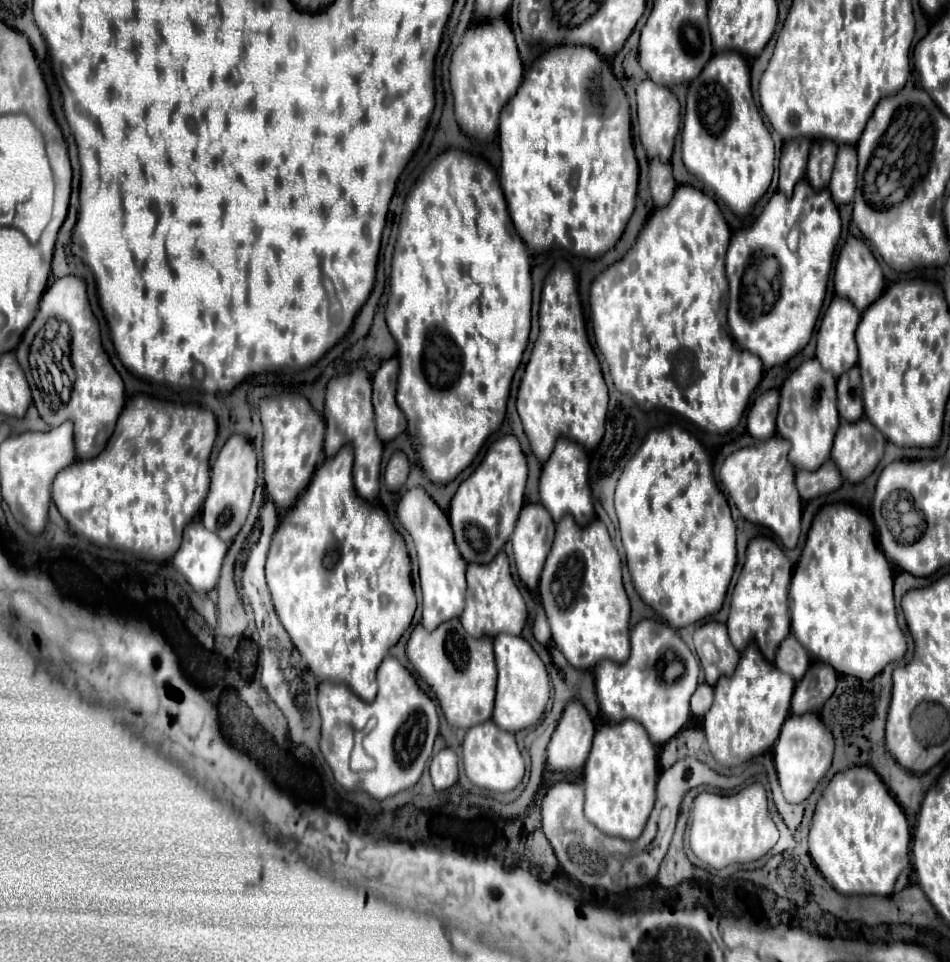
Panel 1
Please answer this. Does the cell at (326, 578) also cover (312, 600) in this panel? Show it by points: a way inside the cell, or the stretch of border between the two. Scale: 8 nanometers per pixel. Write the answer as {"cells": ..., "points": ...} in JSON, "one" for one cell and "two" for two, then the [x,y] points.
{"cells":"one","points":[[316,585]]}

